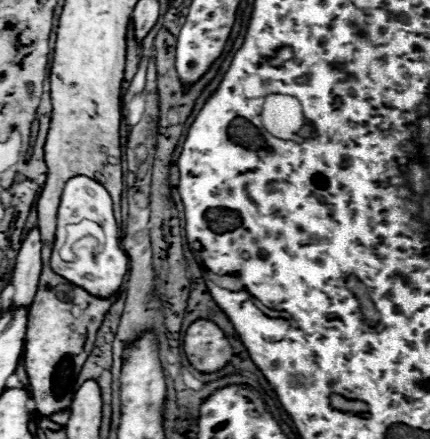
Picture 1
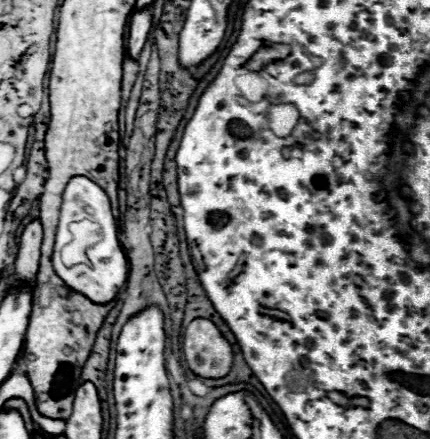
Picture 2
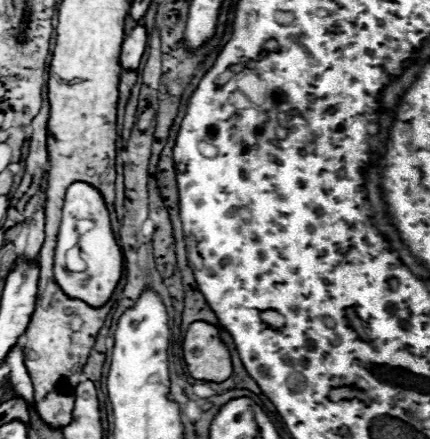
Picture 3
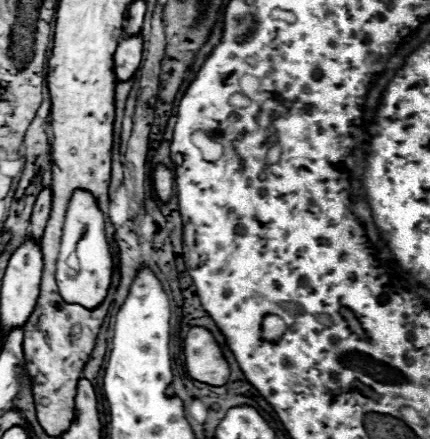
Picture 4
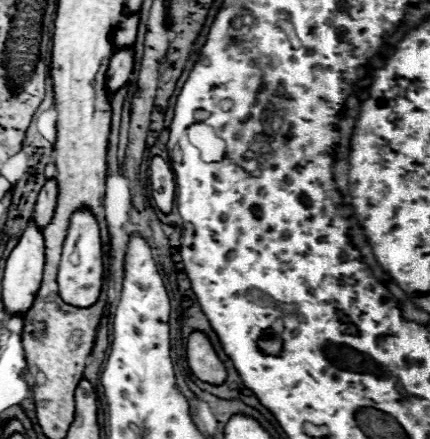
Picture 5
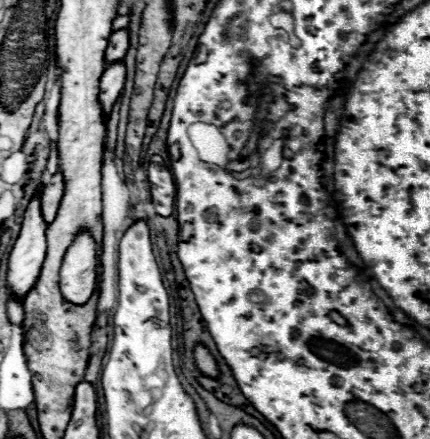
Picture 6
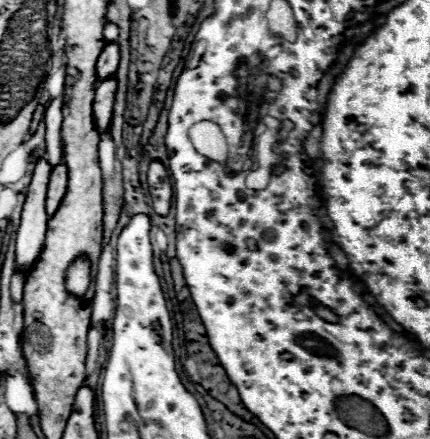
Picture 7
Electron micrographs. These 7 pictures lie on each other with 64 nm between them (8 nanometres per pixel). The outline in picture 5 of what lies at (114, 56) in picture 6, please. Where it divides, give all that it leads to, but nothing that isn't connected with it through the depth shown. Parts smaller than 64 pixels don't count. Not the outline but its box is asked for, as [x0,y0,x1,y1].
[112,14,138,50]

